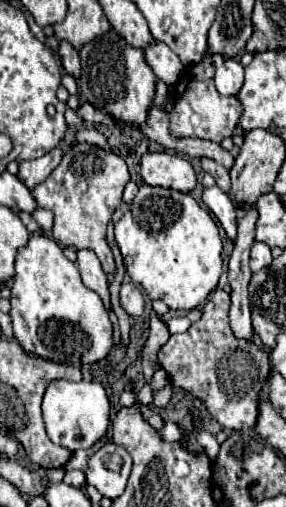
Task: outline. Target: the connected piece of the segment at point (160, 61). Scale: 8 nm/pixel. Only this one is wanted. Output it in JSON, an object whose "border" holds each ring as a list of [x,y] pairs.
{"border":[[[161,41],[151,43],[143,49],[147,65],[153,69],[157,79],[165,81],[167,85],[175,85],[183,73],[183,65],[179,57]]]}

